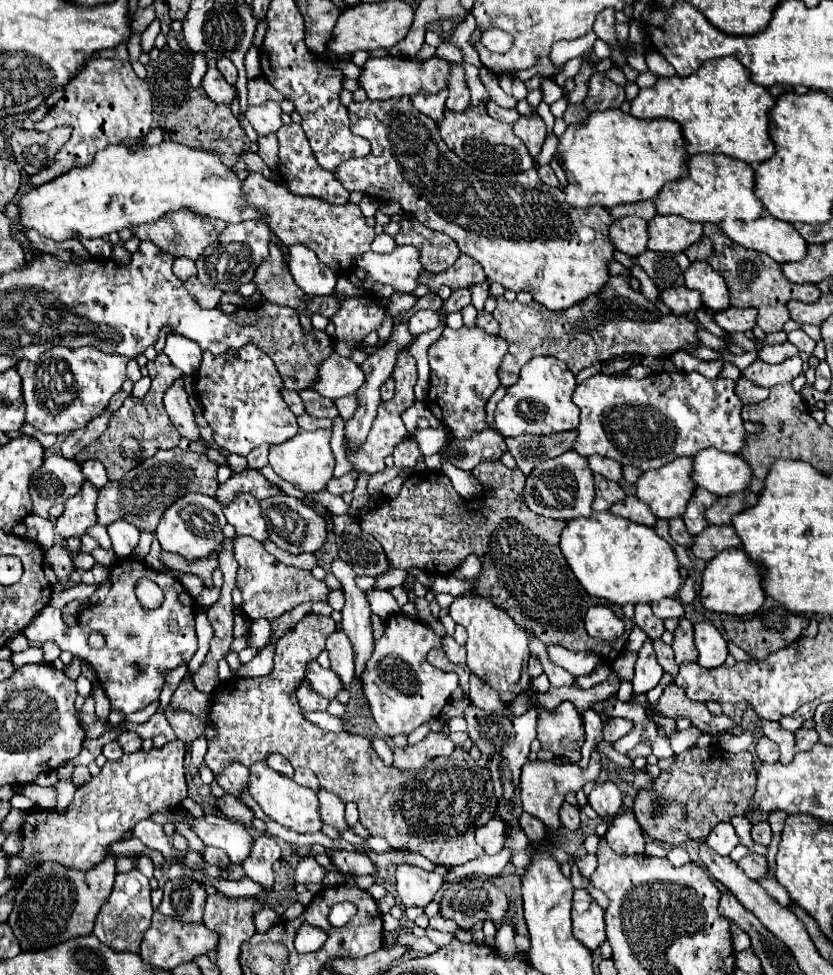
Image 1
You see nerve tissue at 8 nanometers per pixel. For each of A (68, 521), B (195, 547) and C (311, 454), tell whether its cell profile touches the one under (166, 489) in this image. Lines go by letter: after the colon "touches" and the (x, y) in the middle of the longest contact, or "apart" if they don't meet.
A: touches (94, 506)
B: touches (178, 499)
C: apart

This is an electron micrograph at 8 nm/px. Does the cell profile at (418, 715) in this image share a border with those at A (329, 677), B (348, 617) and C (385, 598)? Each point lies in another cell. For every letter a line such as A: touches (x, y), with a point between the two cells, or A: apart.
A: apart
B: touches (368, 659)
C: touches (392, 615)

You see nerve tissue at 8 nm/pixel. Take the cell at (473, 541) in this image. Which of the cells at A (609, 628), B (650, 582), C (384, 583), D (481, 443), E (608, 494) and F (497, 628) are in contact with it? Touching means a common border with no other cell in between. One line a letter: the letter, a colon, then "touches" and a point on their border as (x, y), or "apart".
A: touches (584, 623)
B: touches (569, 565)
C: touches (399, 569)
D: touches (485, 462)
E: apart
F: touches (505, 611)

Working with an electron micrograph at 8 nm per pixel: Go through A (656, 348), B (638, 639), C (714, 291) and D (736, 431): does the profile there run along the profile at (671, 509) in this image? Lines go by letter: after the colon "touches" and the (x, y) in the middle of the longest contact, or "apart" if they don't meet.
A: apart
B: apart
C: apart
D: touches (668, 463)

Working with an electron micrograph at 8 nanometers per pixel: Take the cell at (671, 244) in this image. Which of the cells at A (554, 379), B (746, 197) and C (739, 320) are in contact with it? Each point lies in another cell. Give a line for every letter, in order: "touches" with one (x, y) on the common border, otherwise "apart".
A: apart
B: touches (681, 215)
C: apart

